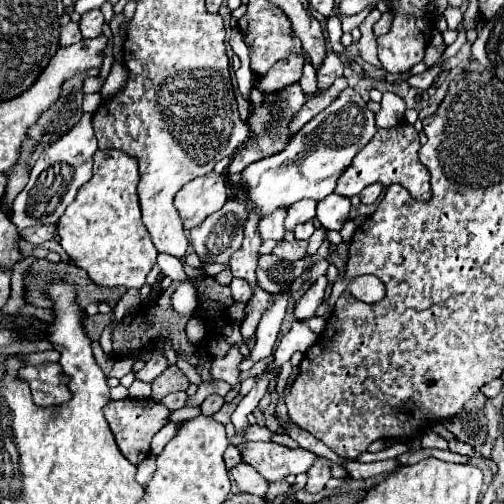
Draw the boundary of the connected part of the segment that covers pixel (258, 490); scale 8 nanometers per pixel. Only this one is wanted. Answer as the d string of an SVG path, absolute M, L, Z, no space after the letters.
M241 462L241 464L237 464L237 466L231 470L231 476L233 476L235 486L237 486L241 492L247 492L247 494L265 498L269 484L265 482L265 478L261 478L261 474L259 474L257 470L253 470L253 466Z

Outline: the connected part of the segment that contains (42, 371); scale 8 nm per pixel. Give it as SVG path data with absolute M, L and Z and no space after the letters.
M43 362L39 366L23 366L17 374L19 380L31 386L33 402L37 406L61 406L73 396L69 390L69 376L61 372L59 362Z

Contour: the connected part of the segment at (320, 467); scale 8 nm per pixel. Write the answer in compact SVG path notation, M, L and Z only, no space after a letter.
M321 458L317 464L313 464L313 468L309 468L309 480L307 480L307 486L305 490L311 492L311 494L317 494L325 488L327 480L331 478L329 474L329 460L327 458Z

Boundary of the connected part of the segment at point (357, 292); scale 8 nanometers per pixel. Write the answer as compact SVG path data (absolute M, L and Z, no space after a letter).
M343 274L337 276L335 284L333 284L333 292L329 296L329 308L333 308L335 300L343 294L349 292L353 294L357 300L365 300L369 304L381 302L385 296L385 286L377 276L357 276L357 278L345 278Z

